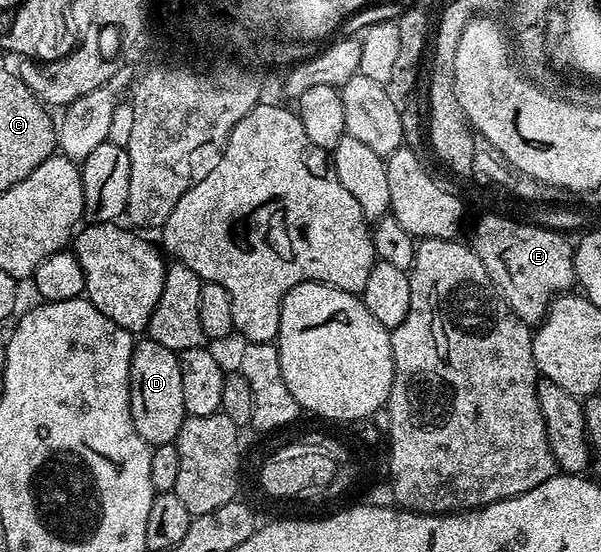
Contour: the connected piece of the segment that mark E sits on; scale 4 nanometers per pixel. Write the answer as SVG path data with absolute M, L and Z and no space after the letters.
M492 211L476 218L471 244L511 311L533 327L545 320L545 312L556 297L574 288L577 280L573 266L574 246L564 232L545 229L538 223L524 225L497 213Z

